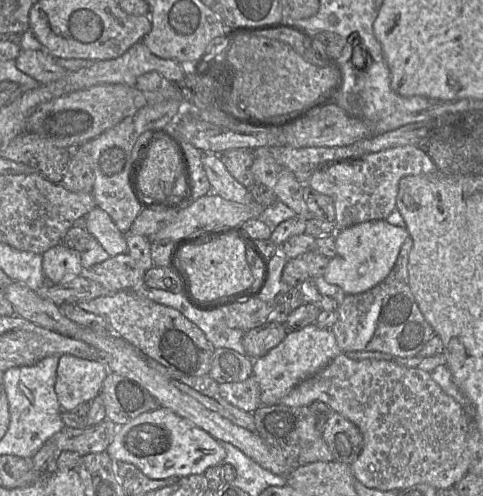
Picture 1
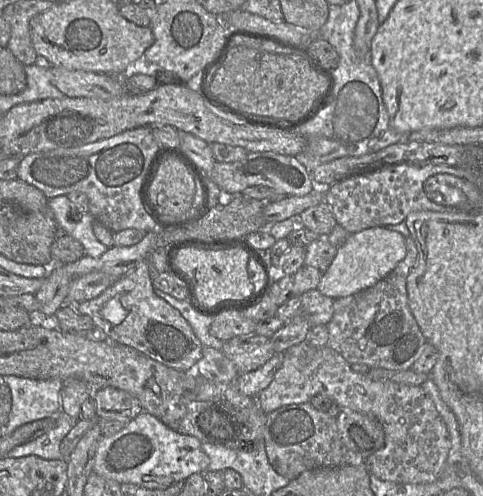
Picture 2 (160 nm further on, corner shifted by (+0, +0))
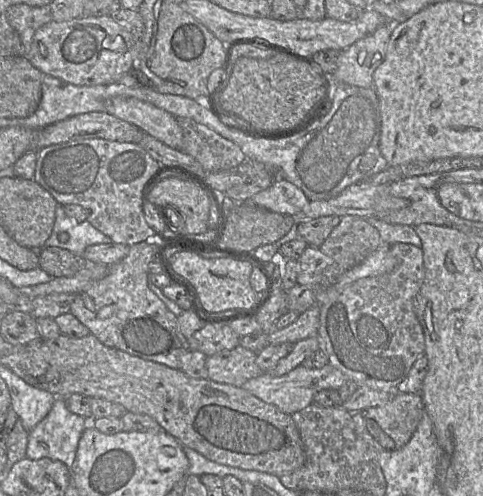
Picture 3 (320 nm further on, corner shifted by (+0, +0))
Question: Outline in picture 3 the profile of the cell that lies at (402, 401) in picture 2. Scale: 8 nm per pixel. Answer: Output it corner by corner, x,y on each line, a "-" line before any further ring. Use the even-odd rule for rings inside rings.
331,364
322,368
306,368
299,365
287,374
272,376
270,373
261,373
248,380
242,387
260,400
276,406
283,413
292,415
313,403
314,395
321,390
339,390
348,378

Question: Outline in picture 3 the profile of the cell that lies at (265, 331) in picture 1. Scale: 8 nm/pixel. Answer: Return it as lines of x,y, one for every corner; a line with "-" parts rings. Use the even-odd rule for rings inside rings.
240,345
207,357
208,379
241,387
262,373
256,363
257,353

